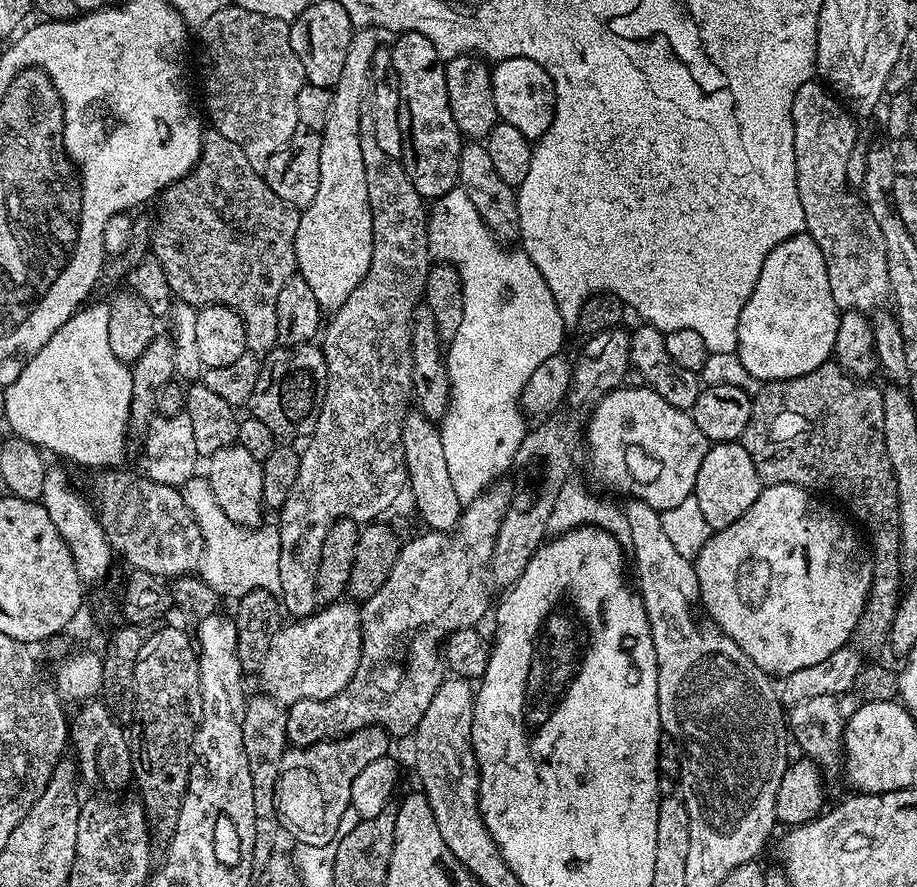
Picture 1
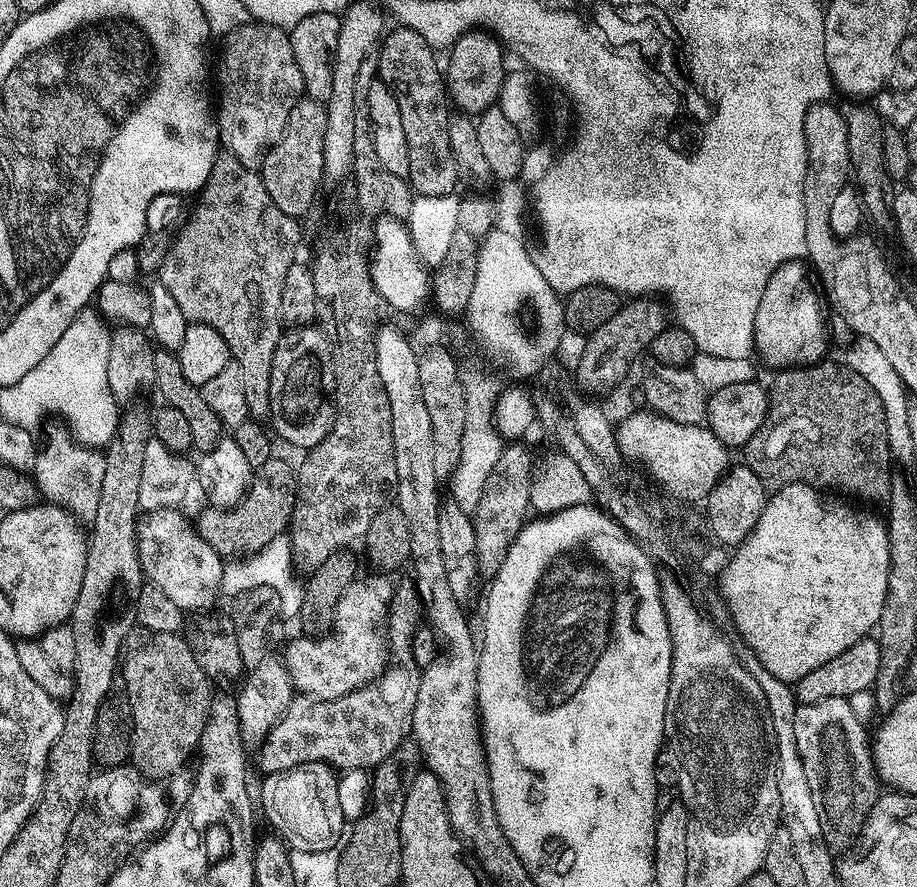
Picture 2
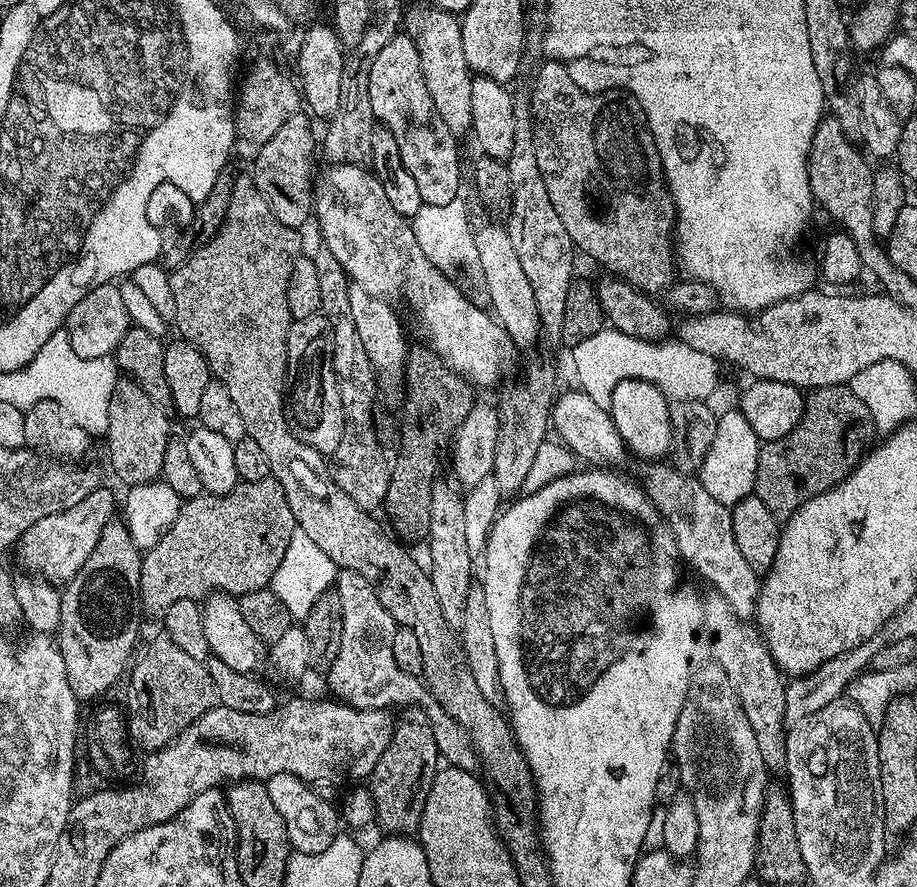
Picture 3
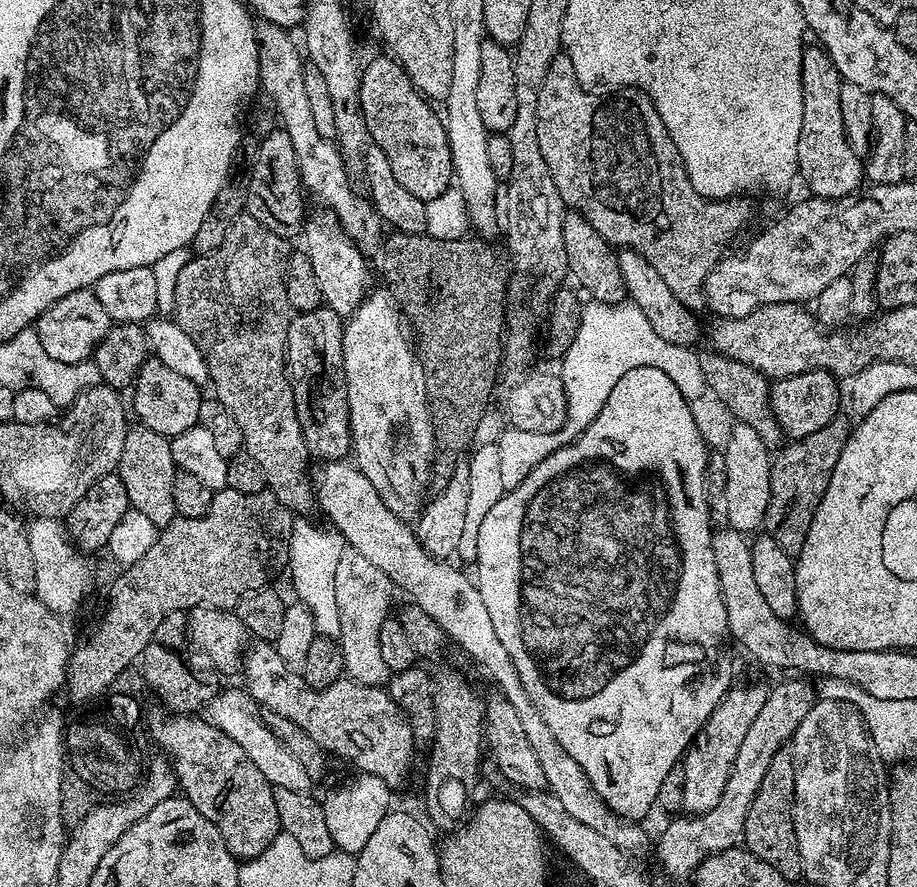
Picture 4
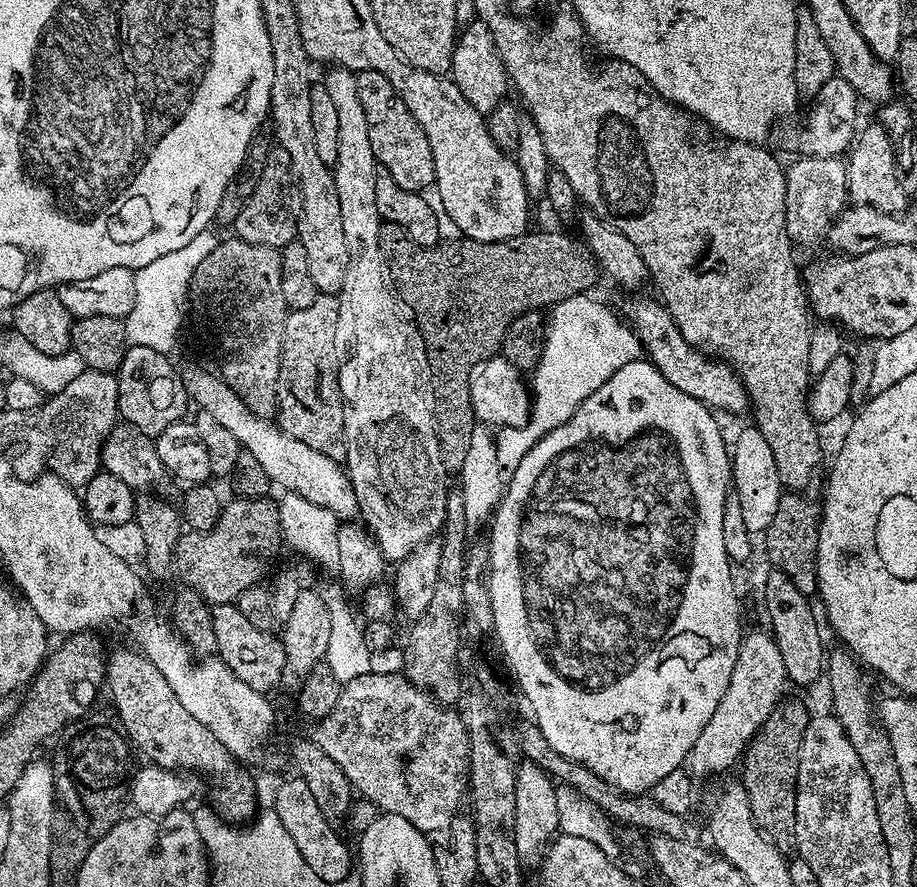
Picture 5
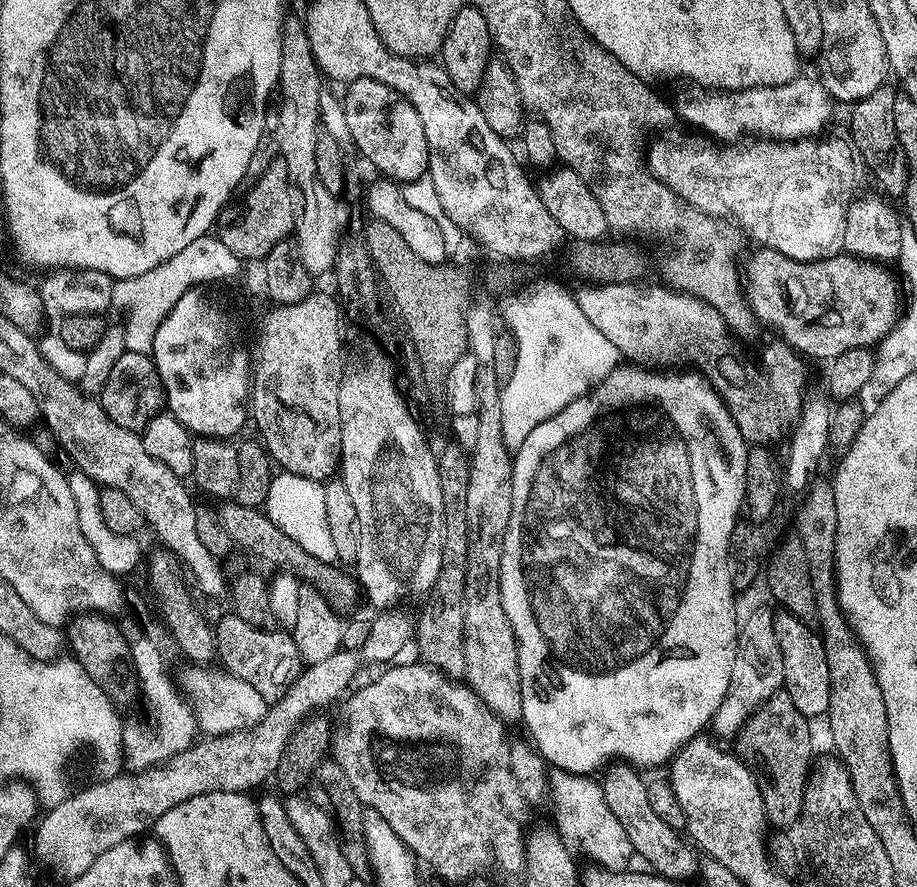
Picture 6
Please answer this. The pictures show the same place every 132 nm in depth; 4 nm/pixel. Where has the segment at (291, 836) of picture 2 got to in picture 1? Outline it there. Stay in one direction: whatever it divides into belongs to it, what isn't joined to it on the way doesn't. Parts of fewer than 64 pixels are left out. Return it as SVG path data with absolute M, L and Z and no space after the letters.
M370 727L358 729L348 736L322 740L305 748L292 746L285 751L276 783L276 815L279 823L284 823L296 835L294 838L296 844L309 844L317 850L324 850L328 843L329 847L336 840L335 831L338 830L338 822L341 821L342 814L351 802L354 778L358 777L358 774L376 758L389 755L388 742L390 736L383 728Z

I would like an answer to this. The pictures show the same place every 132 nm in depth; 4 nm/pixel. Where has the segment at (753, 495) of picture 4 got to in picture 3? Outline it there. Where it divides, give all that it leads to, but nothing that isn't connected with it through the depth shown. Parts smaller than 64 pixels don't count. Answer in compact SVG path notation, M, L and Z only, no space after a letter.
M739 410L720 412L716 417L716 433L710 450L705 454L704 461L698 473L700 485L718 502L729 506L753 495L756 487L756 471L758 470L758 454L762 441L758 434L746 422Z

